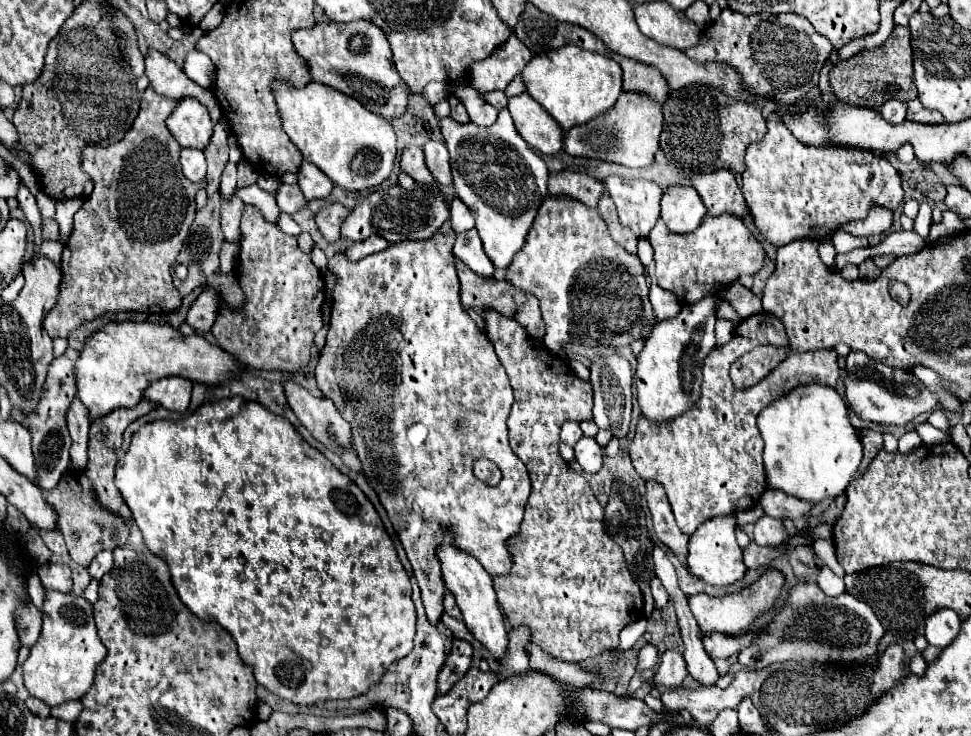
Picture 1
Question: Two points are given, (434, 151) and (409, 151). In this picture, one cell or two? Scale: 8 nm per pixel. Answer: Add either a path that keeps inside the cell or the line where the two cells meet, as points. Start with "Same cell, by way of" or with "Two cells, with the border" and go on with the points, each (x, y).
Two cells, with the border (423, 147), (426, 166), (428, 167), (430, 174), (434, 177), (436, 184)

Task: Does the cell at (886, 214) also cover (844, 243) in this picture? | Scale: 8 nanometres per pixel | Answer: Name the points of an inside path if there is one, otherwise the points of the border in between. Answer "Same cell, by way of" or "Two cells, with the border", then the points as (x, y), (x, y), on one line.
Two cells, with the border (837, 233), (849, 232), (852, 233), (854, 236), (867, 237)

